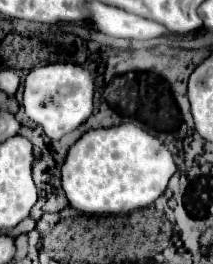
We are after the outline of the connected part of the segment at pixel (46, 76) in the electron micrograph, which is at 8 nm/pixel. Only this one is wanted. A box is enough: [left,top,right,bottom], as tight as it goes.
[22,63,94,141]

